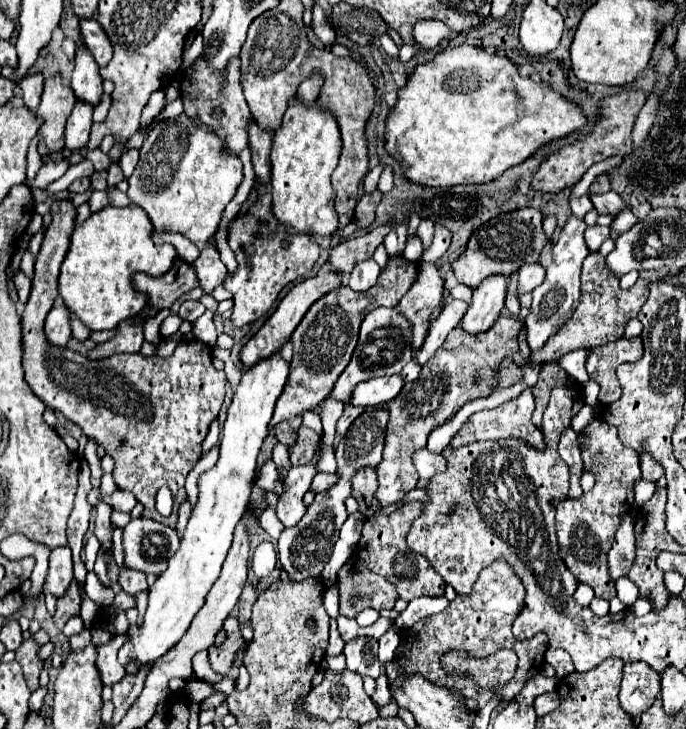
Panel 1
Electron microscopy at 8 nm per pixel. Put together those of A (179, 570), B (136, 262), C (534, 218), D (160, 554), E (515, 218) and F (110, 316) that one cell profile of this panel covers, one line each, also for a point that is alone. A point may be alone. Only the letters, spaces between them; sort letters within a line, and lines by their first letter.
A
B F
C E
D

